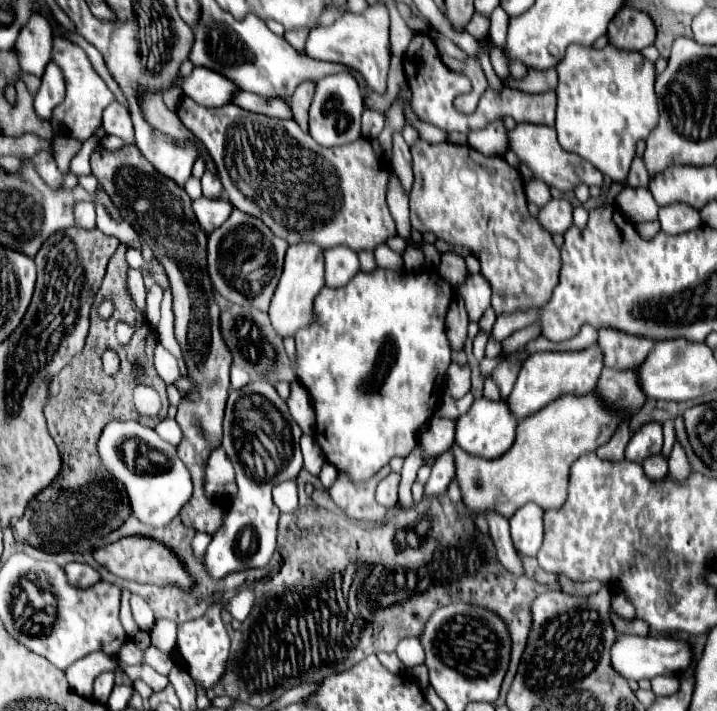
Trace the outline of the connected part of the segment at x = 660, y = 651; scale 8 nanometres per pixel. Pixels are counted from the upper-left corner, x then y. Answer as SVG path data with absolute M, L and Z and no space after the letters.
M621 635L615 639L611 647L611 667L621 675L623 679L631 681L641 681L641 679L653 679L657 675L675 675L683 671L691 661L691 649L687 643L673 639L673 637L663 637L663 635L647 635L647 637L637 637L637 635Z

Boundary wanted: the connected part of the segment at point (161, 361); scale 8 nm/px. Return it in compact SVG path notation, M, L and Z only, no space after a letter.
M157 337L157 345L155 345L155 369L159 373L159 377L171 385L177 377L179 377L179 365L177 359L163 347L161 339Z

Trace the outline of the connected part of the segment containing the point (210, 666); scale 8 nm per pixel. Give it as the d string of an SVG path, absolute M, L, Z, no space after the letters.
M211 607L201 619L187 621L187 623L179 625L179 631L177 631L177 651L185 659L191 677L201 681L201 685L205 689L221 679L221 675L225 673L227 657L229 657L229 637L227 637L225 625L221 623L219 611L215 607Z

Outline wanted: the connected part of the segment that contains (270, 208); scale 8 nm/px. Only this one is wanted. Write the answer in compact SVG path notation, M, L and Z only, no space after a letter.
M185 97L177 109L179 119L187 129L191 129L207 147L215 161L219 179L229 201L249 213L259 217L269 229L285 239L287 243L311 241L319 247L347 245L353 251L373 251L377 245L385 243L387 237L395 235L395 221L385 203L389 171L379 157L375 157L367 139L357 139L349 145L323 147L311 135L303 133L293 119L277 119L261 113L245 111L237 105L225 105L217 109L205 109L193 99Z

